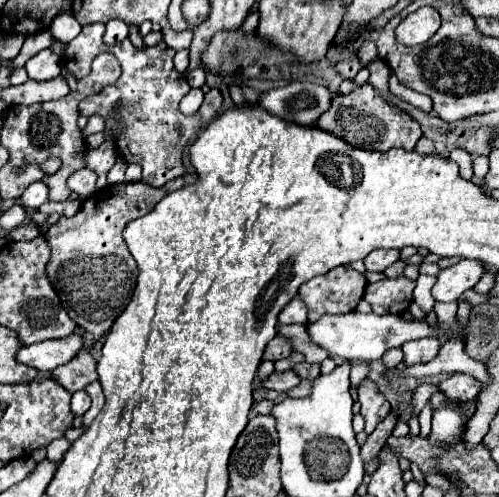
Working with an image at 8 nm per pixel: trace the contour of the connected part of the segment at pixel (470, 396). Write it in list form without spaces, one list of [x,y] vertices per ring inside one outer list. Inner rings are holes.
[[[458,372],[446,378],[442,384],[438,384],[438,388],[448,396],[448,400],[452,400],[454,404],[462,404],[464,400],[474,400],[478,396],[480,382],[468,374]]]

